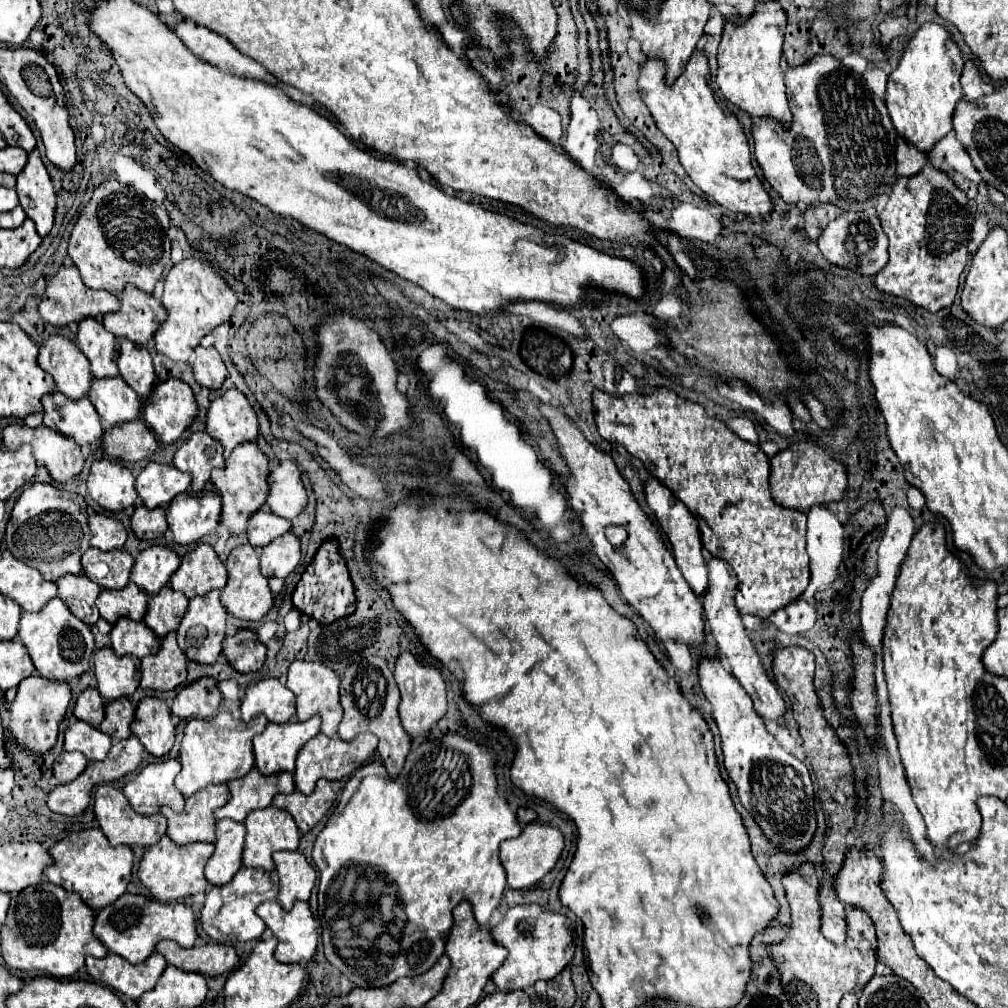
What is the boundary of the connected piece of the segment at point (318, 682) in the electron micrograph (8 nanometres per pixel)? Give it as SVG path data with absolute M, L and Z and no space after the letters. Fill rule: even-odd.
M295 660L289 666L289 676L287 676L287 688L295 692L297 696L297 720L305 722L311 716L319 714L321 716L321 732L329 738L337 736L337 726L341 722L343 710L339 704L339 676L327 668L321 662L305 662L305 660Z

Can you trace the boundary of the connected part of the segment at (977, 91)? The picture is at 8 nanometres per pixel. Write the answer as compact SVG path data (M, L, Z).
M973 60L965 62L963 74L961 74L961 86L963 86L963 92L965 92L963 96L969 98L969 100L975 100L983 94L983 90L981 90L981 72L979 72L979 68Z

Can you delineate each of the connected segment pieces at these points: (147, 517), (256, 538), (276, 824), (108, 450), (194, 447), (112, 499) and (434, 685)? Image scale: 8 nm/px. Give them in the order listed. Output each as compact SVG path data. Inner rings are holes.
M137 508L131 516L131 528L135 532L137 538L161 538L165 534L165 530L169 528L167 518L165 518L165 510L163 508Z
M257 510L251 518L249 518L249 526L247 526L247 540L251 546L267 546L271 540L287 534L291 530L291 522L283 520L271 512L265 510Z
M267 806L265 810L255 810L245 818L245 848L243 848L243 866L247 868L261 868L271 872L273 860L271 854L275 850L297 850L299 846L299 830L297 824L293 822L293 816L285 810L277 810L275 806Z
M141 420L117 424L103 434L103 452L125 462L137 462L153 454L157 440Z
M193 432L183 442L183 446L175 452L173 464L179 470L189 472L193 476L193 484L191 484L189 492L195 496L195 492L203 490L205 482L209 480L211 470L223 468L223 464L225 464L223 448L217 440L207 436L207 432Z
M111 460L93 462L87 478L89 496L105 510L121 512L135 504L135 476L123 464Z
M403 652L397 658L395 664L395 682L401 690L401 704L399 704L399 716L401 716L401 724L403 728L407 728L407 734L411 738L423 736L427 734L427 730L431 730L447 712L447 698L445 698L445 682L439 674L439 670L435 670L433 666L423 666L415 660L413 654Z

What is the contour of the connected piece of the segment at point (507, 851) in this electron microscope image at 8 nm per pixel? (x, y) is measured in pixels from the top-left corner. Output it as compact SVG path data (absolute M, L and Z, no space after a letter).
M537 822L527 824L517 838L501 842L499 858L501 858L501 864L505 868L509 888L527 888L527 886L533 886L535 882L539 882L559 860L563 846L565 846L563 834L557 828L537 824Z

